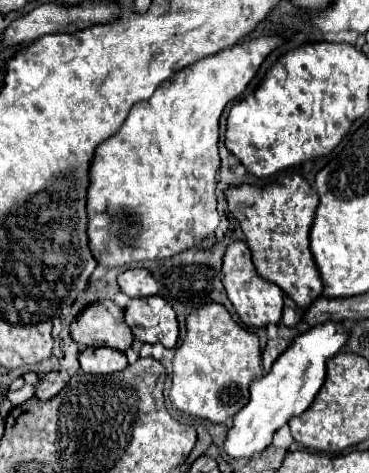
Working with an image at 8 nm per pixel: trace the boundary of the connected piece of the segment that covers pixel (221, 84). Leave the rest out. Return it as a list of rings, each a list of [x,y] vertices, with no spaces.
[[[267,35],[267,37],[259,37],[259,39],[251,39],[251,41],[243,41],[239,45],[233,45],[229,49],[217,51],[217,55],[209,55],[185,69],[181,69],[177,75],[173,75],[171,79],[167,79],[165,83],[161,83],[161,87],[157,87],[157,91],[153,93],[151,99],[135,103],[125,119],[125,123],[121,125],[121,129],[117,131],[117,135],[109,137],[105,143],[101,143],[95,151],[95,159],[91,163],[91,173],[89,173],[89,191],[87,191],[87,215],[89,215],[89,247],[97,259],[97,263],[105,265],[105,267],[119,267],[125,263],[133,263],[133,261],[145,261],[145,259],[165,259],[165,257],[173,257],[189,247],[199,245],[207,235],[211,235],[217,225],[219,225],[219,213],[217,213],[217,197],[215,197],[215,185],[217,185],[217,171],[219,171],[219,151],[217,151],[217,141],[219,141],[219,117],[225,109],[225,105],[235,99],[247,85],[249,81],[255,77],[257,69],[261,67],[261,63],[265,61],[265,57],[279,45],[283,45],[285,39],[281,35]]]

